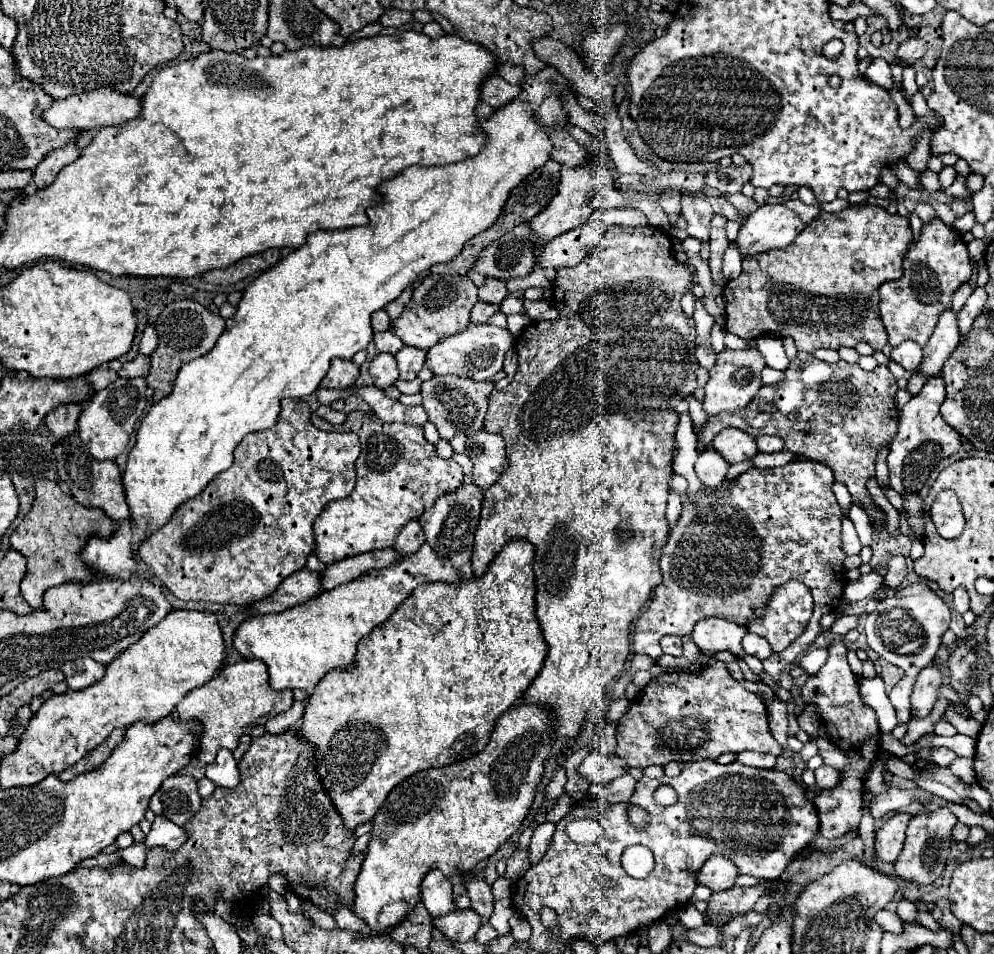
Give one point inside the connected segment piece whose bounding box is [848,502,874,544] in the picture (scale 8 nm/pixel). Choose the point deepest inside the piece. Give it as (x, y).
(861, 520)

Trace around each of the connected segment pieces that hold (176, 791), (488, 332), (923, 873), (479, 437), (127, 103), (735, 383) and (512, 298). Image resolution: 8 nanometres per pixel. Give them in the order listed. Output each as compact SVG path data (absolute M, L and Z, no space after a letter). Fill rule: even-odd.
M176 774L160 786L160 790L150 800L150 810L162 814L178 826L184 826L200 808L200 794L196 790L196 780L192 776Z
M468 324L464 332L456 336L448 336L448 340L440 340L426 354L426 366L434 374L456 374L464 378L472 378L476 382L492 378L498 370L502 370L502 360L506 350L512 346L512 334L494 324Z
M946 806L938 808L936 812L928 812L924 808L924 814L914 816L906 830L904 850L900 852L898 860L894 862L894 874L906 882L914 882L914 884L922 884L922 886L932 884L936 878L940 878L942 870L946 866L948 854L950 854L950 832L956 822L958 820Z
M480 430L466 440L466 454L474 464L474 484L490 488L508 468L508 456L502 436Z
M98 88L92 92L82 92L68 96L68 100L54 100L50 108L44 110L44 120L54 128L74 128L74 130L90 130L96 126L112 126L124 120L132 120L140 112L140 98L124 96L120 92L112 92L112 88Z
M722 350L716 356L716 364L710 368L710 380L704 386L704 410L708 414L718 412L736 412L748 406L748 402L754 398L754 394L760 390L760 372L766 366L766 360L760 356L758 350Z
M508 294L502 304L500 304L500 312L502 314L516 314L516 312L522 312L524 310L524 298L520 294Z

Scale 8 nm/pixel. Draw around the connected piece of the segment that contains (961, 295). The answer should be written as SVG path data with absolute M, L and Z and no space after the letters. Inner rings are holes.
M966 282L966 284L962 284L958 290L956 290L956 294L954 294L954 304L952 304L952 310L954 312L960 312L960 308L966 304L966 300L968 300L968 296L972 294L972 288L970 288L970 284Z

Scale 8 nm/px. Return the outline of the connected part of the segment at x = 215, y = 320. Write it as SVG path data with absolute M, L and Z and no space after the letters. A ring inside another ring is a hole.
M184 298L166 304L166 308L156 320L156 330L160 334L160 344L152 352L152 368L150 374L146 376L148 386L154 388L154 402L158 402L164 396L170 396L174 388L176 372L186 362L198 356L206 356L216 346L220 334L224 332L224 320L220 318L220 314L212 314L210 310L206 310L202 304Z

